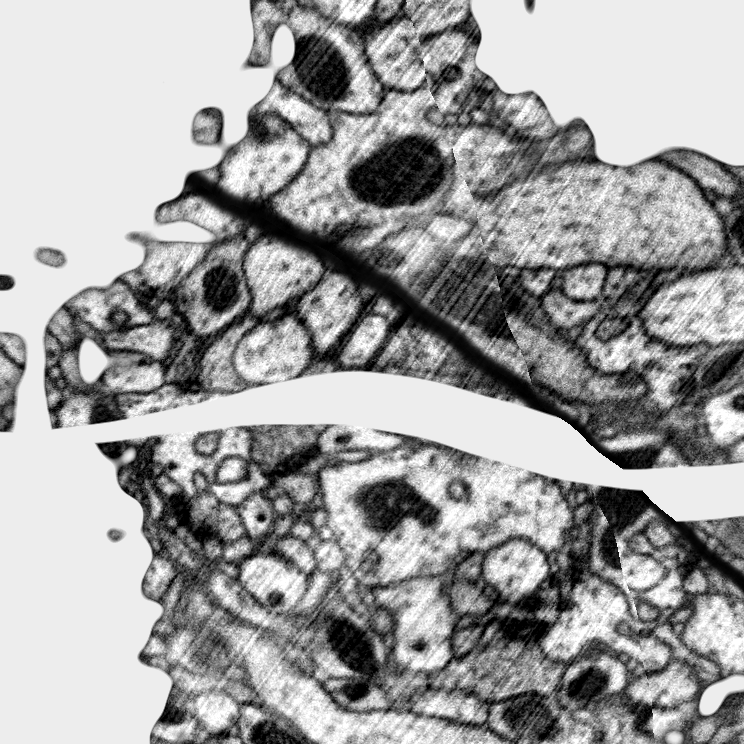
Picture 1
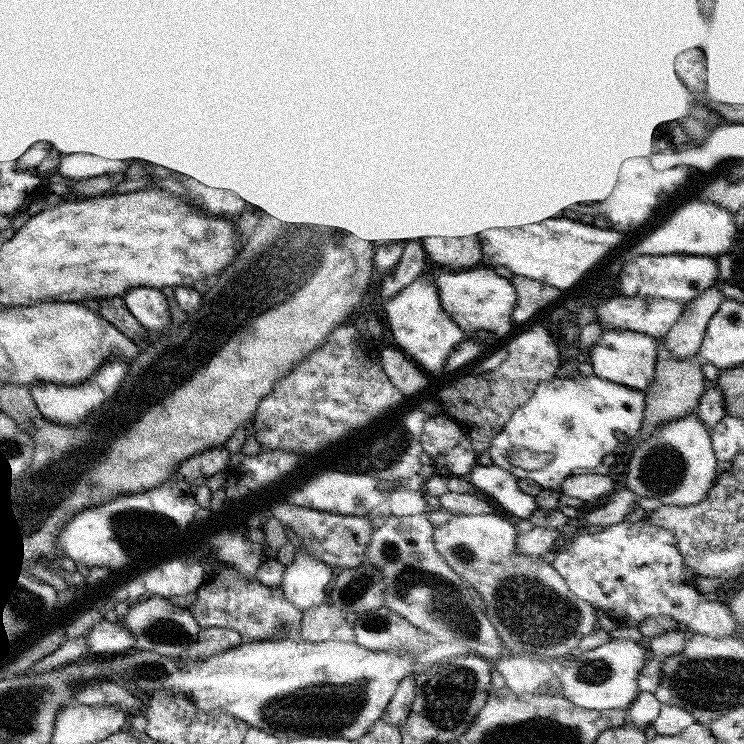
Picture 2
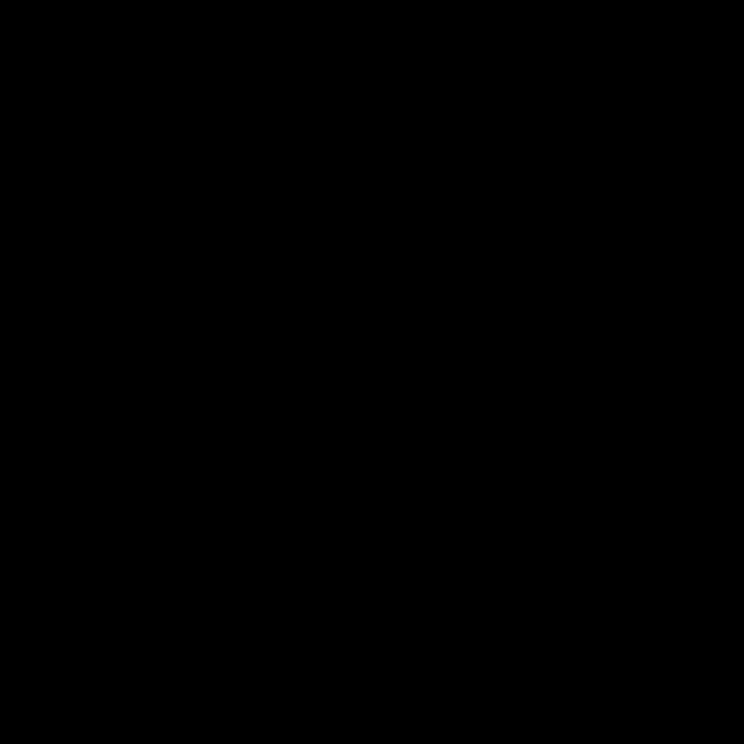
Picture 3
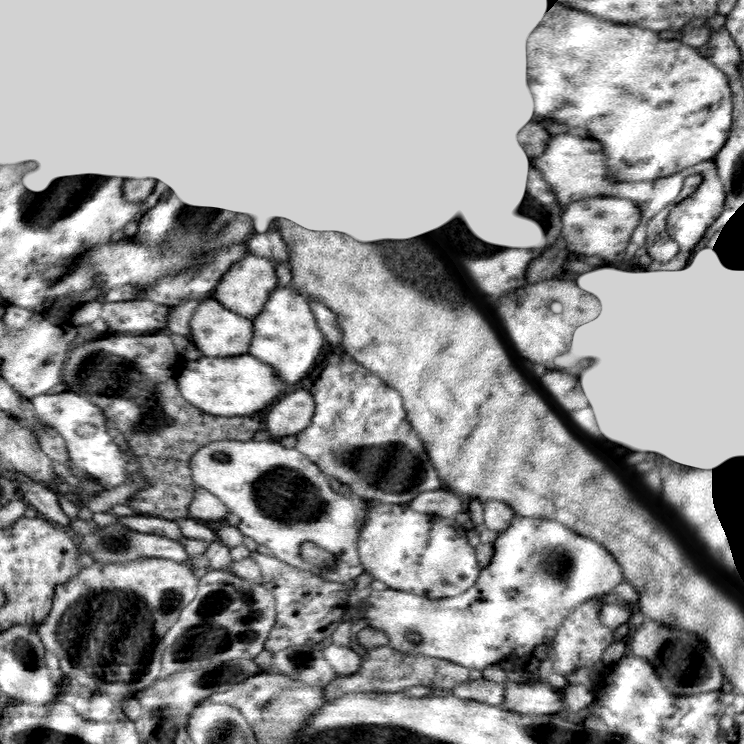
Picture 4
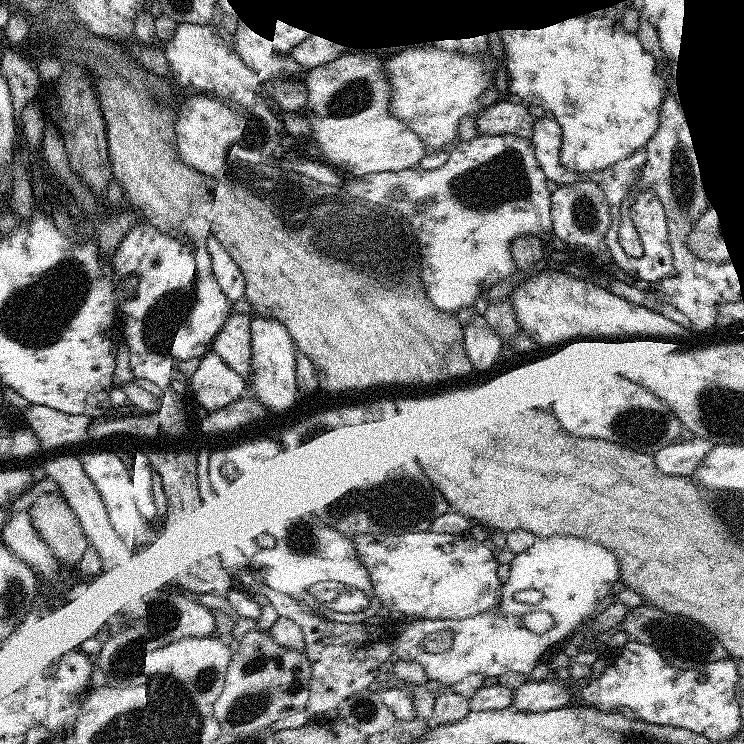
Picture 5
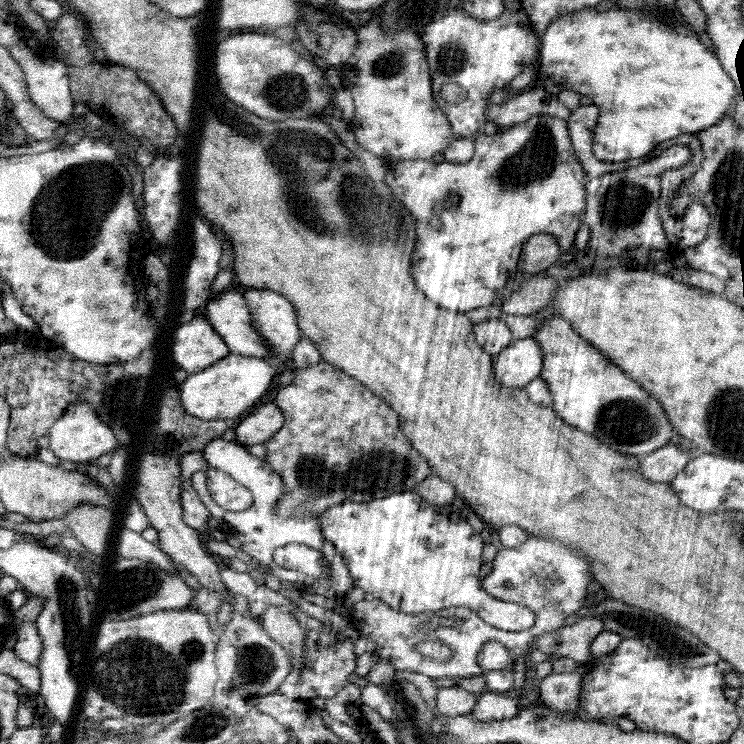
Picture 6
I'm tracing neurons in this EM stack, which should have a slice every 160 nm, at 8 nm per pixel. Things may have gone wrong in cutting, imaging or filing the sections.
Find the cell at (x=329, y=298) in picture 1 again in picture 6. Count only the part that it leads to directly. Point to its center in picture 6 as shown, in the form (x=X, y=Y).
(x=273, y=316)

